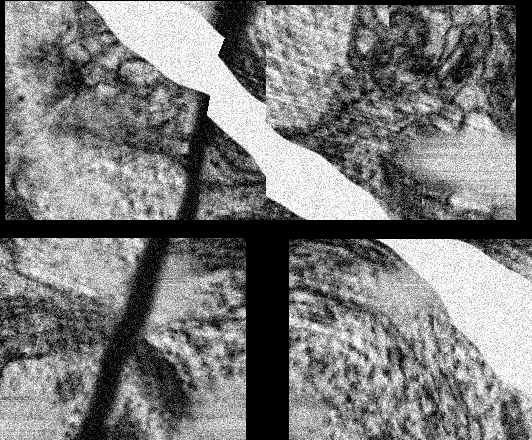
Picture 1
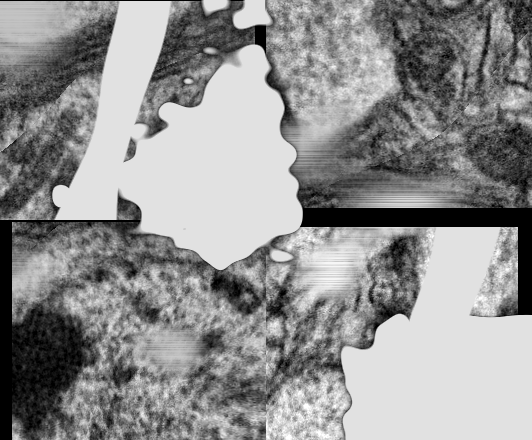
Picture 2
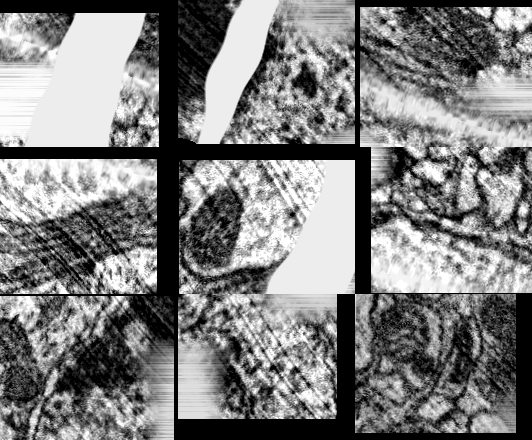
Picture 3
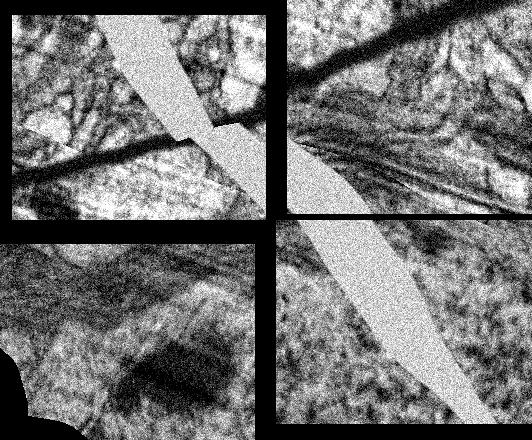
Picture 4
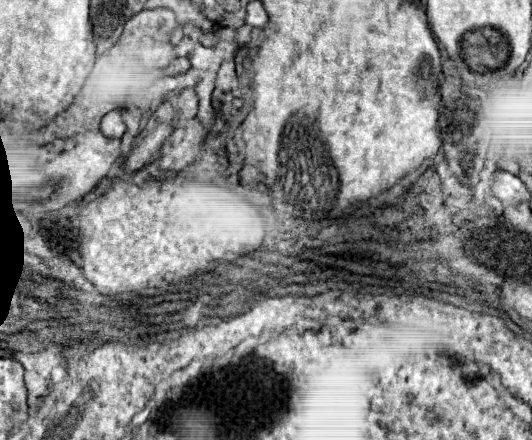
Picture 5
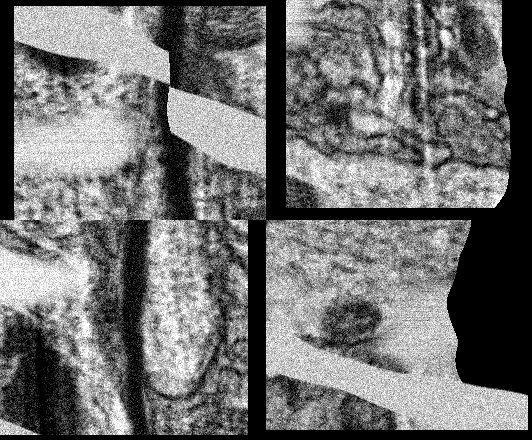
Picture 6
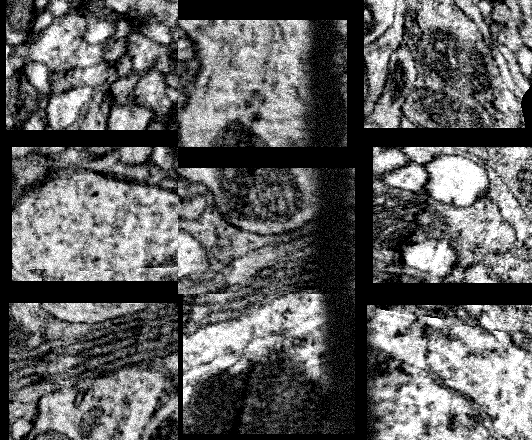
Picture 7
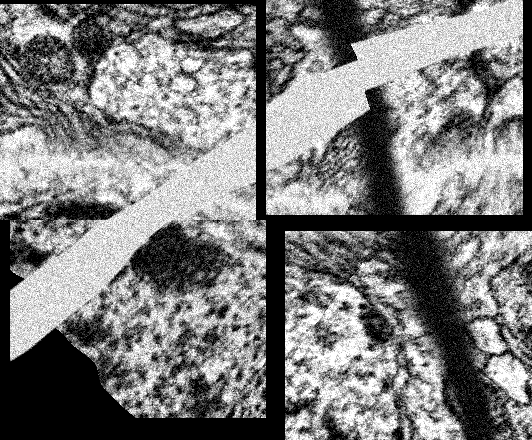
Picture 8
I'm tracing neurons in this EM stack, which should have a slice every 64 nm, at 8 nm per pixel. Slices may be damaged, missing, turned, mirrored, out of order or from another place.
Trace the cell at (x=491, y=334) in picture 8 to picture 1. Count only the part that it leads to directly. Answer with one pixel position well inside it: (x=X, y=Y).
(x=424, y=103)

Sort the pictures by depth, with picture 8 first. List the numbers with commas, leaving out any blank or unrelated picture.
8, 4, 6, 5, 2, 7, 3, 1

